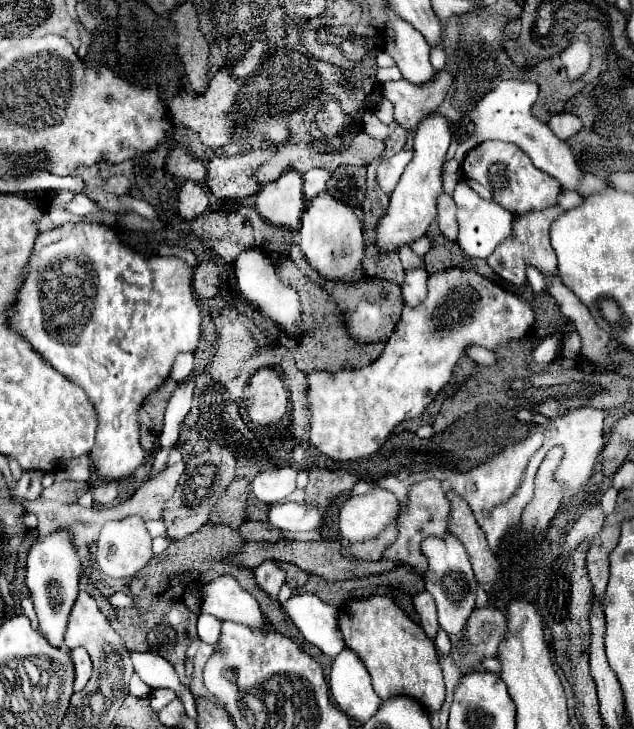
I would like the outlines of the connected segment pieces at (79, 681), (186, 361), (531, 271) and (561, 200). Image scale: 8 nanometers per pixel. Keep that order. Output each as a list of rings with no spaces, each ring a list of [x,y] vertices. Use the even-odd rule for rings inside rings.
[[[74,648],[72,652],[72,660],[74,660],[74,668],[76,668],[76,680],[74,680],[74,692],[80,692],[90,676],[92,676],[92,664],[90,664],[90,656],[84,648]]]
[[[192,352],[180,354],[180,356],[176,358],[176,362],[174,362],[174,368],[172,368],[172,372],[170,372],[170,378],[178,380],[178,382],[186,380],[186,378],[192,374],[192,360],[194,360],[194,354],[192,354]]]
[[[526,268],[526,276],[528,276],[530,286],[532,286],[536,292],[546,292],[546,286],[544,286],[544,280],[542,280],[542,274],[540,274],[536,268]]]
[[[562,190],[558,196],[558,205],[562,206],[565,210],[570,210],[580,205],[584,197],[577,192]]]

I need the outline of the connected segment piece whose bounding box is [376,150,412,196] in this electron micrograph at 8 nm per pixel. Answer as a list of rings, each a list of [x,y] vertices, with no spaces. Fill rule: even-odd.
[[[402,150],[402,152],[394,154],[392,158],[386,158],[386,160],[382,160],[378,164],[378,168],[376,168],[376,182],[378,182],[378,188],[386,196],[392,194],[394,186],[400,180],[400,174],[404,172],[404,168],[410,162],[410,158],[412,158],[412,150]]]

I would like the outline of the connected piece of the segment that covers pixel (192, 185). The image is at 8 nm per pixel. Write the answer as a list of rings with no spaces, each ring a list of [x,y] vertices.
[[[184,182],[178,196],[178,212],[186,220],[196,220],[208,208],[208,192],[198,182]]]

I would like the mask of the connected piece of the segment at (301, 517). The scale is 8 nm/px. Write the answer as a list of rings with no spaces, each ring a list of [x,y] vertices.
[[[306,502],[276,504],[272,506],[268,518],[270,518],[270,524],[282,532],[320,530],[324,524],[320,508],[316,504],[306,504]]]

